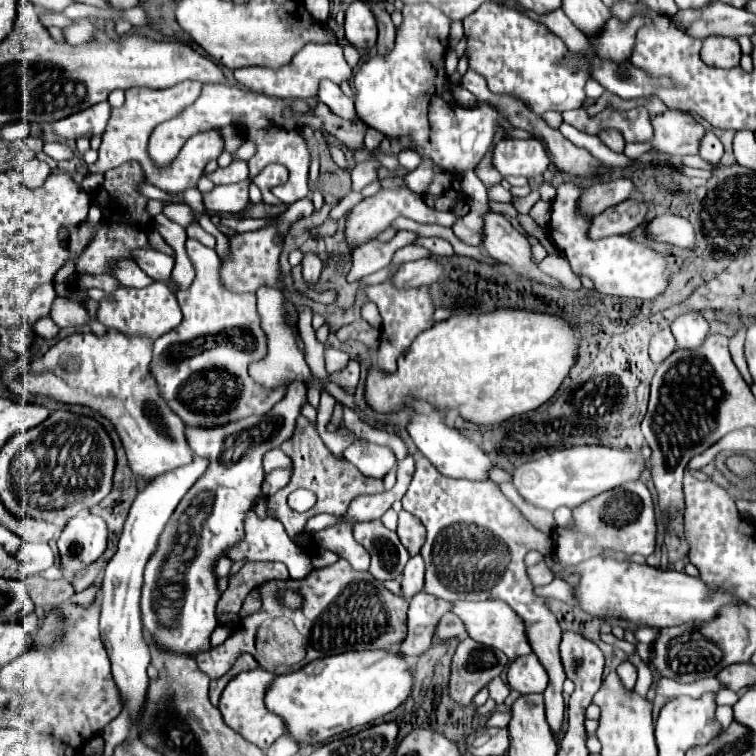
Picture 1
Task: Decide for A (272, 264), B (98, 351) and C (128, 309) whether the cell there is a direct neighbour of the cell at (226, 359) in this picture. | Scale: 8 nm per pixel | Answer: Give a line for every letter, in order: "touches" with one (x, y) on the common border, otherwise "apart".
A: touches (228, 289)
B: touches (159, 388)
C: touches (180, 321)

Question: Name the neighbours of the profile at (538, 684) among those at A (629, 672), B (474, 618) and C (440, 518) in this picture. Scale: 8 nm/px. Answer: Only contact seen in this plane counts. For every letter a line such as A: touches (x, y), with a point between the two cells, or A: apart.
A: apart
B: touches (520, 656)
C: touches (544, 668)

